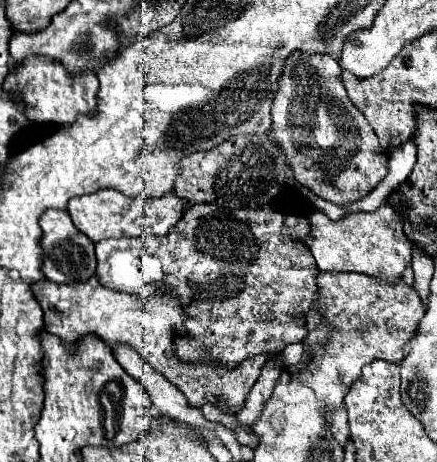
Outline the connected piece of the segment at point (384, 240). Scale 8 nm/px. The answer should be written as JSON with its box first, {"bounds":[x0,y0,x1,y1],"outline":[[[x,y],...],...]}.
{"bounds":[302,206,412,282],"outline":[[[382,206],[374,212],[348,214],[342,220],[330,220],[322,210],[312,208],[306,214],[310,222],[308,236],[302,242],[310,248],[318,268],[322,272],[364,272],[380,280],[396,282],[402,276],[404,264],[410,262],[412,244],[402,230],[402,218],[392,210],[392,206]]]}

